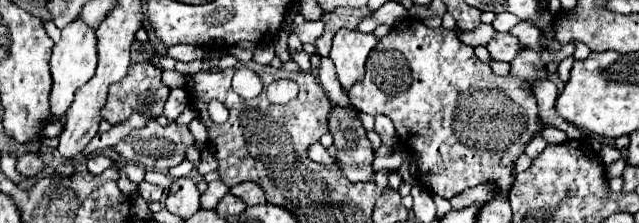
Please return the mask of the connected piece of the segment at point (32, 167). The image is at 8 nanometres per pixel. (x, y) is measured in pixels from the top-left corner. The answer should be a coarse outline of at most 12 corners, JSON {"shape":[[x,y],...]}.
{"shape":[[25,153],[17,171],[27,177],[39,175],[45,163],[39,153]]}

